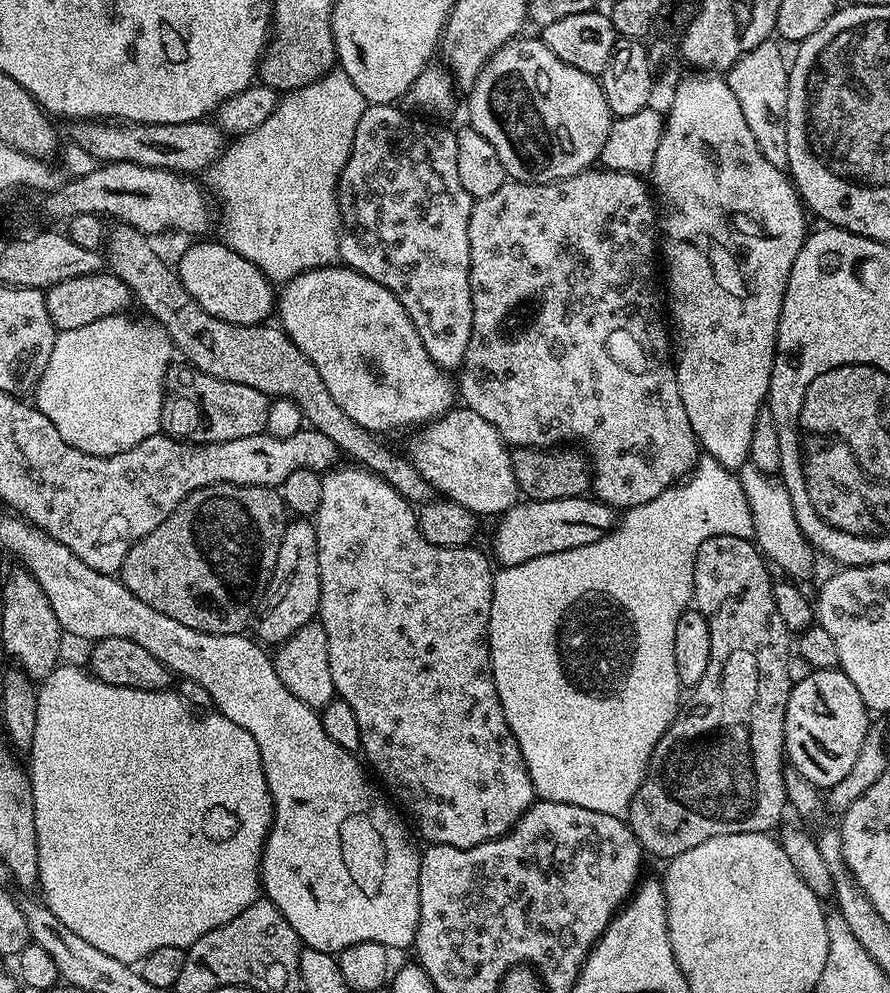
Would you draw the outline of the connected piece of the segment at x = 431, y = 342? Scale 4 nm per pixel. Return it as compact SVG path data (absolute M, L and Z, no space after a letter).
M369 103L358 130L354 130L350 158L336 187L336 200L340 203L340 260L386 286L410 314L426 354L441 370L456 370L464 363L472 333L470 214L474 201L458 179L456 133L440 124L417 118L395 103Z

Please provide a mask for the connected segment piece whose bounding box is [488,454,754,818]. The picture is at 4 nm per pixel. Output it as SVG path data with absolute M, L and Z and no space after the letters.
M704 454L697 459L695 468L685 479L658 494L658 498L642 506L627 509L617 519L616 527L598 538L598 542L590 542L588 546L574 546L574 550L562 550L558 554L542 554L542 558L530 558L530 562L522 562L518 566L501 567L493 575L488 623L488 656L492 660L492 677L496 683L498 698L502 702L502 710L506 714L506 722L522 750L522 758L539 799L566 802L570 806L586 806L586 810L627 817L630 802L634 794L638 794L638 786L648 772L654 746L658 746L662 734L666 734L668 727L682 711L682 685L678 678L678 666L674 666L674 630L678 630L678 618L682 618L682 614L689 611L693 603L694 562L702 542L706 542L711 536L752 538L754 520L750 518L739 475Z

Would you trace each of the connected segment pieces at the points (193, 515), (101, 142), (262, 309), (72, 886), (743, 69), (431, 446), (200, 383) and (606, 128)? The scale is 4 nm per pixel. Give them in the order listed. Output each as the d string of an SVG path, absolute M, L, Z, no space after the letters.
M237 484L199 488L158 530L150 530L129 550L118 579L134 598L142 598L146 606L170 614L190 630L239 636L253 623L289 523L289 513L275 488Z
M207 119L174 124L125 124L107 120L89 120L73 123L71 128L71 143L82 146L82 150L89 152L97 162L106 164L134 162L138 166L150 166L181 174L205 173L207 168L223 154L226 147L224 131L217 123L209 122Z
M200 238L185 250L180 261L175 261L176 276L182 282L186 294L202 306L214 318L222 318L222 322L235 324L262 324L273 315L278 304L278 296L271 280L254 266L254 262L246 262L242 254L230 250L219 239Z
M66 664L57 666L42 681L36 693L37 729L34 730L33 744L30 749L30 756L32 756L30 775L32 777L32 789L34 790L34 830L38 834L38 870L40 871L38 892L44 895L42 900L46 907L66 926L70 926L70 930L74 930L74 934L79 934L84 941L91 942L97 950L103 950L105 954L110 954L110 958L118 958L122 962L135 965L146 954L150 954L150 950L159 950L161 946L178 946L187 950L194 942L198 942L198 938L202 938L202 934L210 934L210 930L220 928L226 922L238 918L238 914L242 914L242 910L246 910L246 906L250 906L261 895L260 859L264 853L264 843L268 838L268 832L272 829L272 795L268 793L266 774L262 770L262 758L258 754L258 742L254 742L254 738L250 738L250 734L246 730L242 730L242 726L230 722L230 718L225 716L204 714L201 715L204 716L201 720L196 716L192 716L196 715L193 709L175 691L147 692L137 688L110 686L92 675L91 671L85 670L83 667L80 669L75 668L72 664Z
M769 38L754 50L742 54L738 62L728 69L726 79L730 90L734 90L734 98L738 98L738 106L742 106L742 118L746 118L746 126L750 126L750 134L754 134L754 142L758 142L758 150L762 150L762 158L766 162L782 169L787 169L786 156L786 102L788 101L789 61L784 60L784 52L775 39Z
M456 406L421 432L424 433L406 450L406 456L437 493L466 506L466 510L480 518L499 517L518 502L521 491L514 478L509 445L486 418L474 414L474 410Z
M173 366L164 379L164 405L160 419L163 431L181 442L213 444L246 438L266 429L269 397L250 386L214 378L191 366Z
M517 38L511 40L509 44L503 44L495 54L486 62L486 66L478 74L478 78L473 82L468 96L468 120L467 123L474 130L478 130L478 134L482 134L482 138L486 138L486 142L490 142L490 146L494 146L494 151L498 153L498 158L502 161L505 173L512 180L520 180L524 184L549 184L555 180L565 180L579 172L585 172L586 169L593 167L599 161L602 146L606 146L606 138L610 134L610 126L614 119L610 106L606 102L606 94L601 86L599 79L590 74L586 74L582 70L578 70L574 66L570 66L566 62L562 62L562 58L558 58L558 54L554 54L554 50L550 50L550 46L546 46L543 39L524 40L525 38Z

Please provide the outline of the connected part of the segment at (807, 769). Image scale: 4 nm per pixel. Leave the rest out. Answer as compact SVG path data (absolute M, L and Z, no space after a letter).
M817 668L802 682L793 684L790 702L786 706L786 726L784 727L784 751L789 765L802 778L809 780L821 790L833 788L846 774L850 774L850 766L858 759L858 750L862 750L862 742L870 727L870 709L864 705L858 690L854 690L854 682L846 678L846 674L835 668Z

